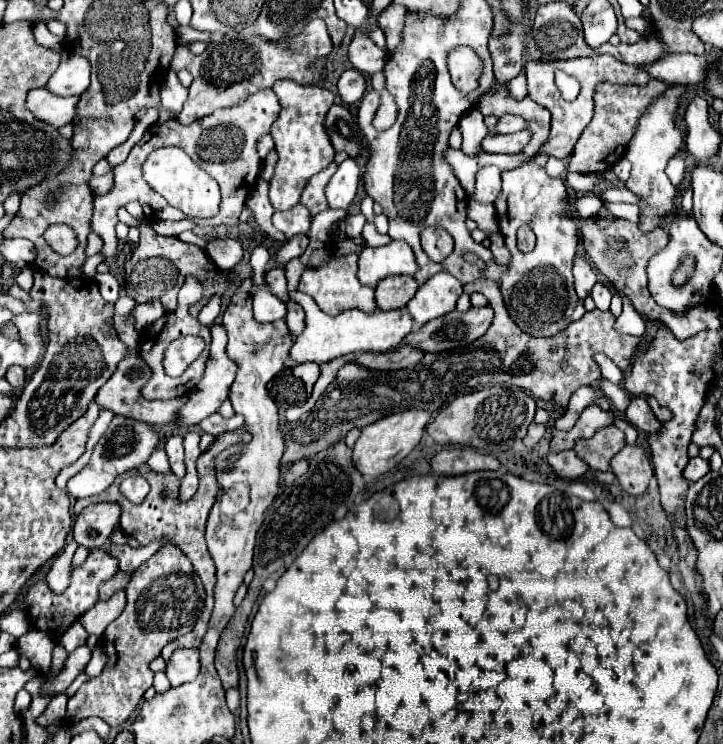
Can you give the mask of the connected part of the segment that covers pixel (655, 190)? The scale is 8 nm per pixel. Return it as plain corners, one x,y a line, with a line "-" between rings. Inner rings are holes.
670,86
666,92
662,92
652,102
652,106
648,106
642,112
642,116
636,124
636,132
626,148
626,158
632,162
632,174
630,174
630,180
626,182
626,188
642,198
642,202
640,202
640,210
642,210
640,230
644,230
644,232
656,228
664,220
664,216
674,210
672,200
676,196
676,188
670,182
670,178
666,176
664,168
666,168
668,160
682,146
682,132
676,126
676,118
680,112
680,100
682,100
684,92
686,92
684,86

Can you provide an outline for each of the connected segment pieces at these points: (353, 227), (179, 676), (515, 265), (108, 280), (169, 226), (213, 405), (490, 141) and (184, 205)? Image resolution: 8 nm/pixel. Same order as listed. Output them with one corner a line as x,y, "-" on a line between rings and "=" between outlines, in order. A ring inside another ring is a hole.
361,213
355,215
348,215
346,217
346,235
351,238
361,236
361,232
365,223
366,218
=
180,648
166,662
166,678
170,680
172,686
180,686
180,684
196,678
198,668
200,668
198,666
198,650
=
528,162
524,166
518,166
514,170
502,172
502,192
494,202
500,234
506,240
506,248
510,250
510,262
506,264
506,272
500,276
500,290
504,296
504,306
510,314
510,318
530,336
554,336
560,330
564,330
568,324
576,322
584,312
582,300
576,296
574,282
572,282
572,260
578,248
578,226
574,218
566,216
568,204
568,188
562,178
550,178
544,168
540,168
536,162
-
522,224
528,224
536,234
536,248
532,254
514,254
514,240
516,232
=
96,273
93,277
98,282
102,297
114,304
119,297
120,284
111,273
=
183,219
180,221
158,221
152,225
152,228
156,233
162,236
177,237
180,233
192,230
195,227
195,223
192,219
=
210,324
210,334
212,334
212,344
210,344
210,360
206,362
206,372
204,372
204,378
196,384
196,388
190,392
190,398
184,406
178,408
176,412
176,420
172,424
172,430
178,432
178,430
190,430
194,426
198,426
198,422
206,416
210,416
212,412
218,410
218,406
228,398
228,386
232,384
234,380
234,374
236,374
236,364
226,356
226,330
222,324
=
520,130
506,136
486,136
482,142
484,152
490,154
518,154
528,144
528,130
=
166,146
160,150
154,150
148,156
148,162
144,162
144,178
146,182
162,194
174,208
182,210
188,218
208,218
218,212
220,204
220,190
218,184
184,154
184,150
176,146

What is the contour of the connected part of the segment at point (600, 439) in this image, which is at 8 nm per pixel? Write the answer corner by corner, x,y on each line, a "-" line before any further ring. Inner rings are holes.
604,428
598,430
594,434
594,438
578,438
576,440
576,454
590,466
596,470
608,470
610,468
610,460
626,446
626,438
624,432
620,432
618,428

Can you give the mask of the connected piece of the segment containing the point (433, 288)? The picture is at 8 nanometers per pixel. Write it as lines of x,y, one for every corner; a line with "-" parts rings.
438,272
430,276
408,302
408,312
416,324
426,324
432,318
438,318
446,312
452,312
456,300
462,294
462,284
448,272

